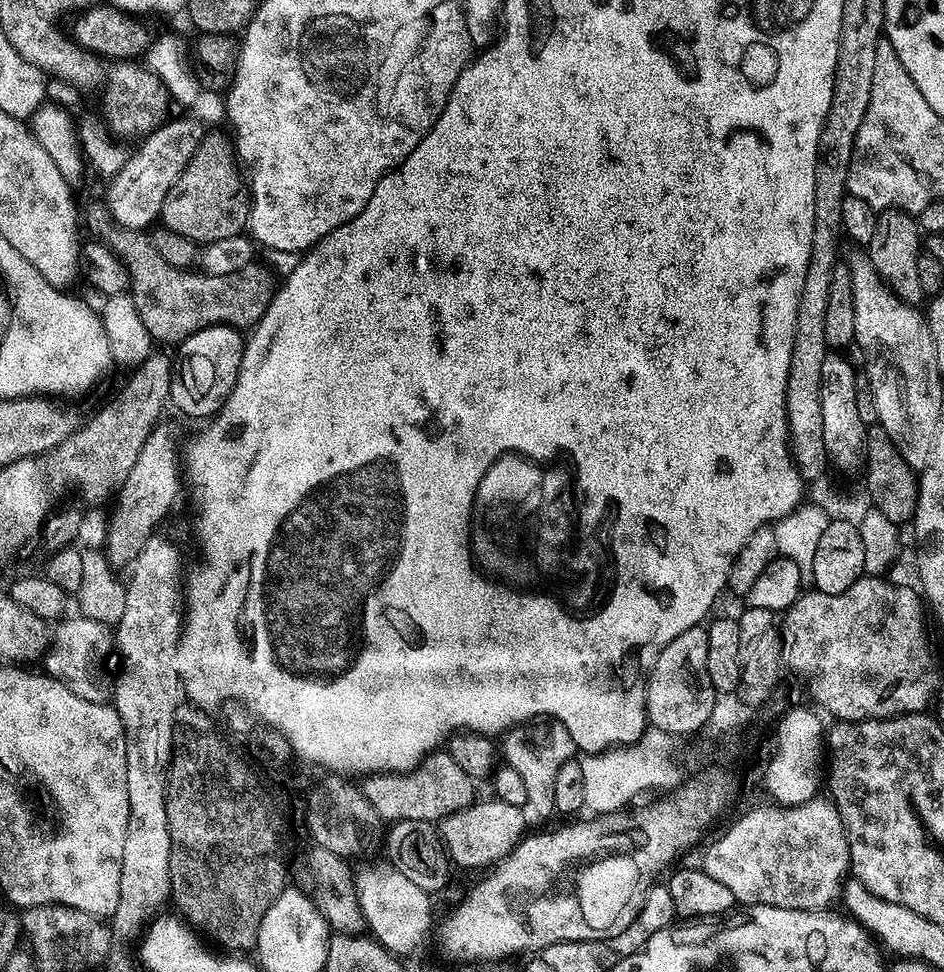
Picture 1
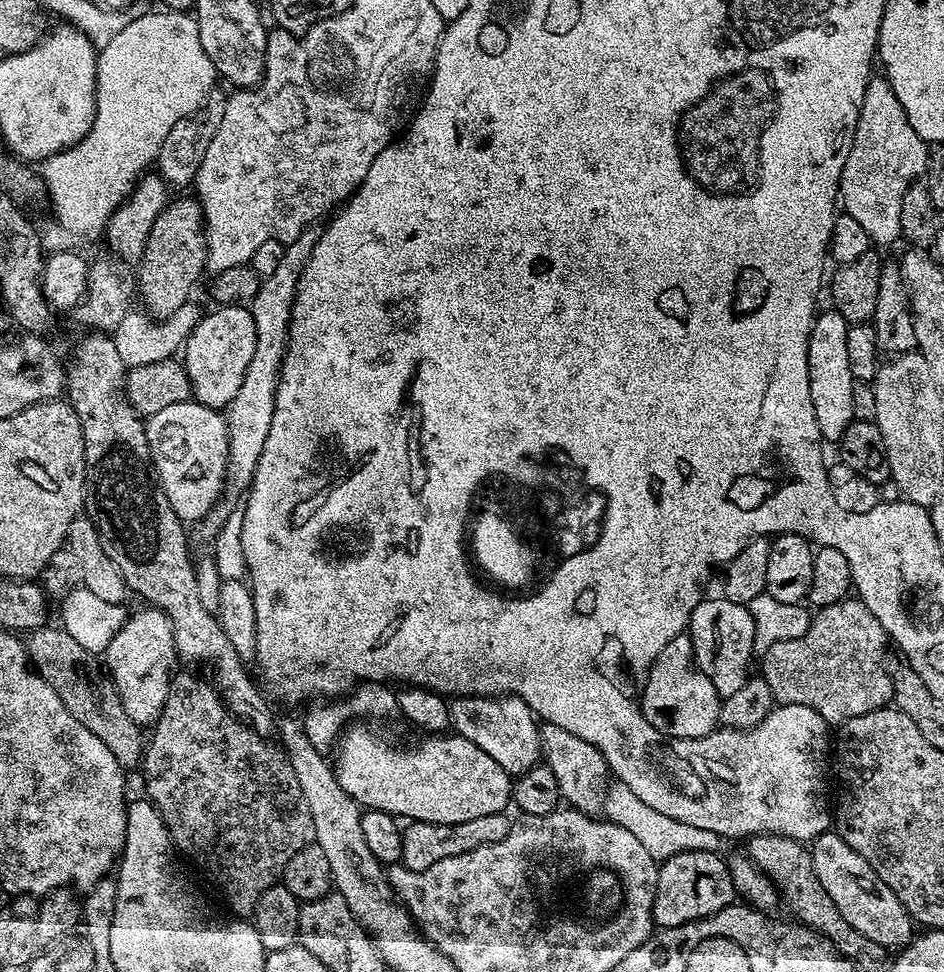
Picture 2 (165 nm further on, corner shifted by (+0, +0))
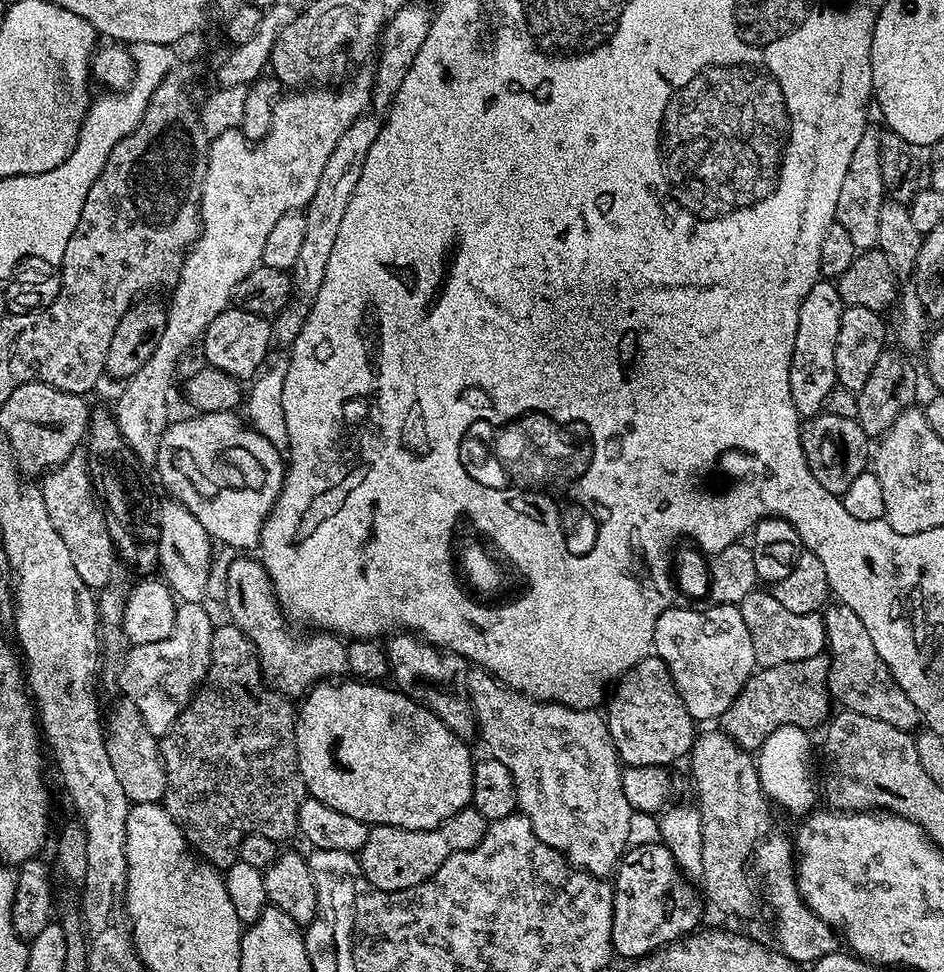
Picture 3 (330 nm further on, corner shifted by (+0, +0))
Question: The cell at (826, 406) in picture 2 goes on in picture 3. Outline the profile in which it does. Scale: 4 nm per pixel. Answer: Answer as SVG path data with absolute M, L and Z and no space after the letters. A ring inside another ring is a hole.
M823 278L815 281L798 310L798 334L790 358L790 394L801 417L819 416L825 411L828 396L838 387L834 370L834 346L838 342L838 325L845 310L835 283Z

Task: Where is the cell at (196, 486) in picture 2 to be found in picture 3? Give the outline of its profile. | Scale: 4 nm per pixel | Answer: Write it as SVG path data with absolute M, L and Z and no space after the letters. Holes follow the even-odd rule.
M235 411L205 412L203 414L192 414L189 420L173 419L160 436L158 450L156 451L154 471L160 475L160 484L168 491L167 495L171 497L171 499L178 501L182 506L186 506L186 510L190 510L190 514L194 514L194 518L198 518L198 522L202 522L202 526L208 531L213 541L219 542L221 545L233 550L252 550L257 547L260 541L260 531L264 525L264 519L267 518L269 512L272 511L272 507L275 506L276 499L280 493L280 487L284 484L286 460L282 455L281 449L276 448L266 438L262 438L262 434L255 432L241 417L240 421L236 415L237 413Z

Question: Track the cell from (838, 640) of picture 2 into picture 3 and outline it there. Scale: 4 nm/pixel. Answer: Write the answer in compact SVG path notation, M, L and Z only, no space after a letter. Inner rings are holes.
M821 654L814 658L806 658L802 662L782 662L782 666L753 671L732 705L724 711L724 735L738 748L756 750L771 732L787 724L805 730L813 730L812 728L816 727L819 729L830 716L828 661L829 657Z

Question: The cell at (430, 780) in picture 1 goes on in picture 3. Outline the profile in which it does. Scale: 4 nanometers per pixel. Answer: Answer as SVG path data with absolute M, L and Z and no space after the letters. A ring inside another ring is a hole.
M240 554L232 561L228 570L228 589L223 607L228 607L227 619L250 640L256 659L260 663L265 684L279 695L293 698L303 697L316 683L338 678L348 670L347 645L336 635L323 630L313 631L313 636L295 636L288 627L289 621L276 601L272 591L272 579L260 565L259 559L252 560L248 554Z

